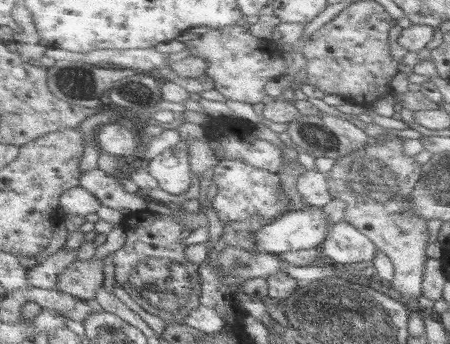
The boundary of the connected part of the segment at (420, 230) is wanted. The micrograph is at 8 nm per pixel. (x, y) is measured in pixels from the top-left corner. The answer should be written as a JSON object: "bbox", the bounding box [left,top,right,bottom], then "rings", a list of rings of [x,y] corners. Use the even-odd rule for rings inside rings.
{"bbox":[329,135,430,300],"rings":[[[397,135],[393,140],[371,143],[364,149],[339,158],[329,181],[335,198],[347,203],[343,221],[363,231],[393,259],[396,275],[392,286],[403,298],[416,300],[425,295],[430,231],[428,219],[413,211],[412,192],[416,191],[426,167],[418,164],[415,156],[404,154],[404,140]]]}

